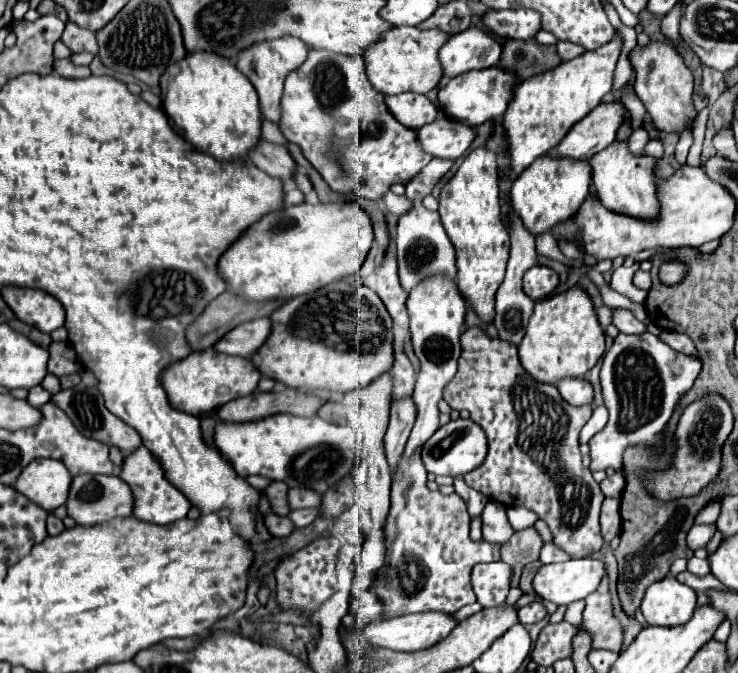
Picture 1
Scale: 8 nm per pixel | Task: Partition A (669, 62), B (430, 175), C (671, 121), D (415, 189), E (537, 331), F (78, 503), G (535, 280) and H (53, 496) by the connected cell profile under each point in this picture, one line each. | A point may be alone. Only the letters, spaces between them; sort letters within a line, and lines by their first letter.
A C
B D
E
F
G
H

